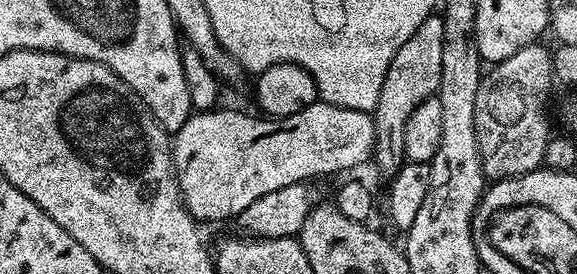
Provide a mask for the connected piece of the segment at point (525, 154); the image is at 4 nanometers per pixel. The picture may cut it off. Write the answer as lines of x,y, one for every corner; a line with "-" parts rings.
537,42
526,45
522,50
518,50
518,54
510,54
510,58
506,58
501,64
493,64
483,73
480,85
478,86
478,94
474,98
474,130
478,138
478,150
480,151
480,163
484,166
485,177
489,181
495,182
505,180
507,176
521,176
527,172
534,172
537,168
545,163
544,154
550,139
548,132
548,116
544,113
544,99
548,96
548,91
554,85
554,77
552,75
552,52
543,48
543,43

